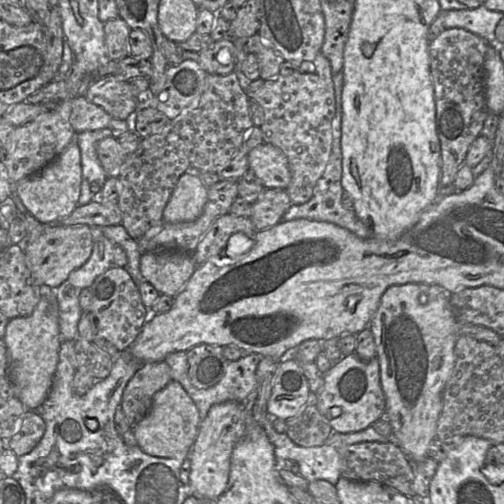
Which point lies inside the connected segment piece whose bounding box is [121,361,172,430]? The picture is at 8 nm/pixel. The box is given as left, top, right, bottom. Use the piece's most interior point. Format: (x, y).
(150, 378)

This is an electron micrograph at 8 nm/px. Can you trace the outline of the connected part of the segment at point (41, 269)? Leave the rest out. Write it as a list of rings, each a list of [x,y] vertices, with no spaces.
[[[48,225],[34,241],[24,241],[26,264],[35,280],[48,288],[56,289],[90,257],[93,248],[91,227],[87,225]]]

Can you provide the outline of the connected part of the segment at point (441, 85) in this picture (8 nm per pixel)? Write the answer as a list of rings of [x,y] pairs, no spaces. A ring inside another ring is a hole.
[[[444,29],[429,43],[430,74],[434,86],[436,131],[440,142],[440,186],[452,185],[466,154],[481,135],[489,114],[485,96],[484,60],[490,44],[463,29]]]

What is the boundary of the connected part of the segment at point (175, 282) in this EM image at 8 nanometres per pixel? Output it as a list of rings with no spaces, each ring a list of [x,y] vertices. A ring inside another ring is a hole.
[[[158,250],[142,253],[140,256],[141,278],[150,283],[160,295],[175,297],[184,288],[195,271],[193,255],[176,250]]]

